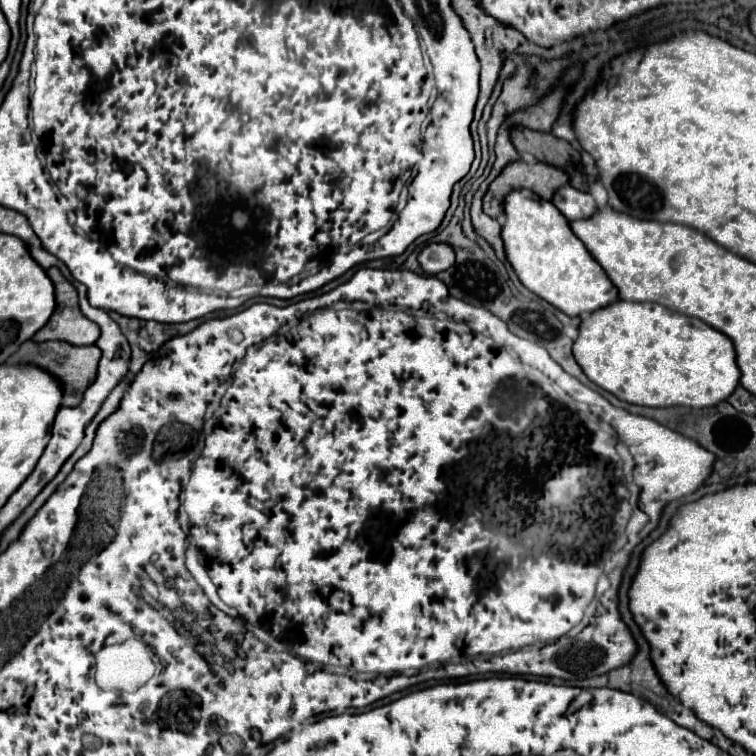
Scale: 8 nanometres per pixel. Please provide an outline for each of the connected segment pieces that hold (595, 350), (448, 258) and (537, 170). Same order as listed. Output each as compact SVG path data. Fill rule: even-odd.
M614 302L606 308L590 312L582 318L578 338L572 346L574 358L584 374L600 388L612 392L616 398L640 406L664 408L664 406L692 406L708 408L730 396L740 382L740 370L736 364L736 352L732 340L710 328L698 318L690 318L680 312L672 312L662 304L654 302Z
M430 244L420 254L420 264L428 274L438 274L454 264L454 250L448 244Z
M510 162L500 174L498 178L490 184L482 204L484 204L484 212L492 218L502 218L502 200L506 196L506 192L512 192L514 188L528 188L532 192L536 192L540 198L550 200L554 196L554 192L568 182L568 176L564 170L554 168L550 164L544 162Z

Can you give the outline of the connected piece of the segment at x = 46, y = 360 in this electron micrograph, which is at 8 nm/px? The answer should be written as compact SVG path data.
M28 340L22 344L22 348L10 356L6 364L32 364L44 372L50 372L54 378L60 380L62 384L62 406L78 406L82 400L82 392L94 382L96 378L96 368L100 360L100 348L98 346L72 346L72 344L62 344L62 342L32 342Z

